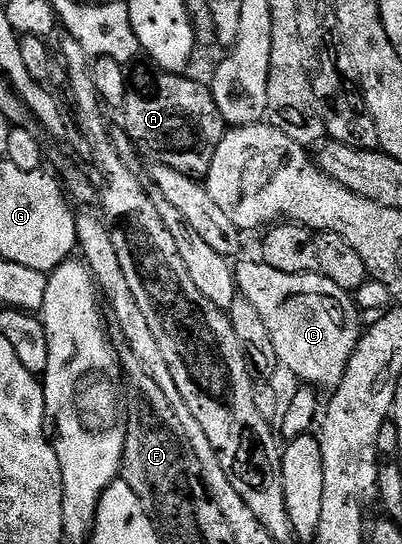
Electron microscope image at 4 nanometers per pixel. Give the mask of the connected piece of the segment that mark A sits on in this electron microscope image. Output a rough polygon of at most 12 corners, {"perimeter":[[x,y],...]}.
{"perimeter":[[138,59],[120,110],[151,158],[205,178],[228,130],[209,85]]}

